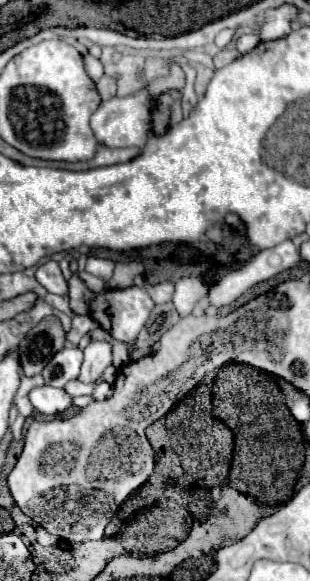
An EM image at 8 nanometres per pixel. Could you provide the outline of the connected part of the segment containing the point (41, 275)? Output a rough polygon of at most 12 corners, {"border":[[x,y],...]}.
{"border":[[56,261],[38,267],[36,279],[58,295],[68,295],[68,283]]}

